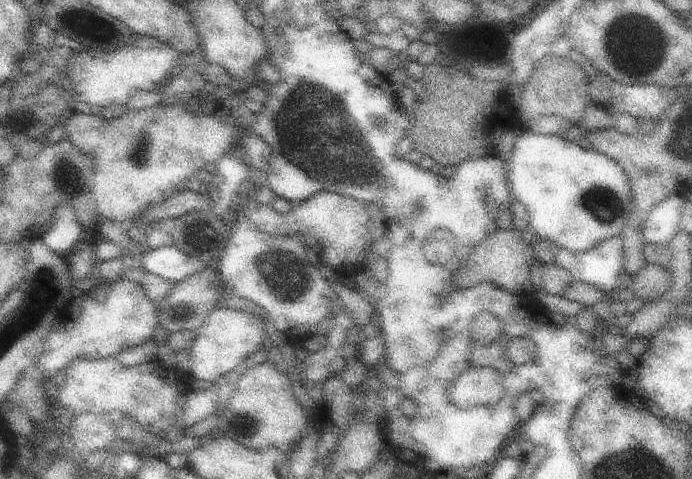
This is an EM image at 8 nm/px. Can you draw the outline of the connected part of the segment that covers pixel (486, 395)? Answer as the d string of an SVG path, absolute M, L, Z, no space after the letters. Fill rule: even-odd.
M469 368L451 392L453 404L463 410L473 406L495 406L505 396L505 384L493 368Z

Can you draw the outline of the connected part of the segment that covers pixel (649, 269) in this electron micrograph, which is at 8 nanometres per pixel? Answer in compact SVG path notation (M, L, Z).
M647 262L635 276L631 282L631 290L635 298L643 300L643 306L647 304L655 304L655 300L659 300L661 294L667 292L667 288L671 286L671 272L665 270L661 264L651 264Z

